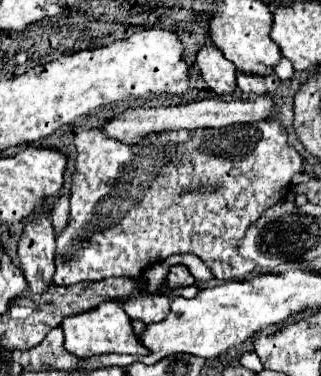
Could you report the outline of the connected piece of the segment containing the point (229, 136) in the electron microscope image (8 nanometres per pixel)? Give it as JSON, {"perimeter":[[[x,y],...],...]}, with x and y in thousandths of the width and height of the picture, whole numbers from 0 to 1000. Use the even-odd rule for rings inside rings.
{"perimeter":[[[822,319],[822,324],[791,324],[791,330],[729,330],[710,340],[636,340],[636,346],[617,340],[617,346],[492,351],[480,362],[455,362],[455,383],[368,383],[368,372],[343,372],[343,362],[330,362],[330,351],[305,351],[305,340],[237,356],[231,378],[237,378],[243,420],[237,420],[224,521],[218,521],[224,559],[218,559],[218,590],[212,590],[206,612],[174,633],[174,729],[168,729],[174,750],[193,761],[218,761],[218,755],[237,755],[255,745],[324,745],[343,734],[424,739],[449,723],[449,713],[461,702],[486,702],[486,697],[505,697],[511,686],[523,686],[536,676],[573,676],[573,670],[592,670],[592,676],[611,676],[617,686],[629,686],[629,697],[685,745],[773,739],[791,723],[798,702],[741,681],[741,649],[748,649],[754,628],[766,622],[766,606],[779,606],[779,596],[798,596],[804,574],[816,574],[816,564],[829,564],[841,548],[866,543],[879,532],[879,505],[891,521],[903,505],[910,473],[941,457],[941,415],[897,383],[891,367],[897,367],[891,346],[860,319]],[[648,367],[654,367],[654,410],[642,410],[629,399],[629,383]]]}

